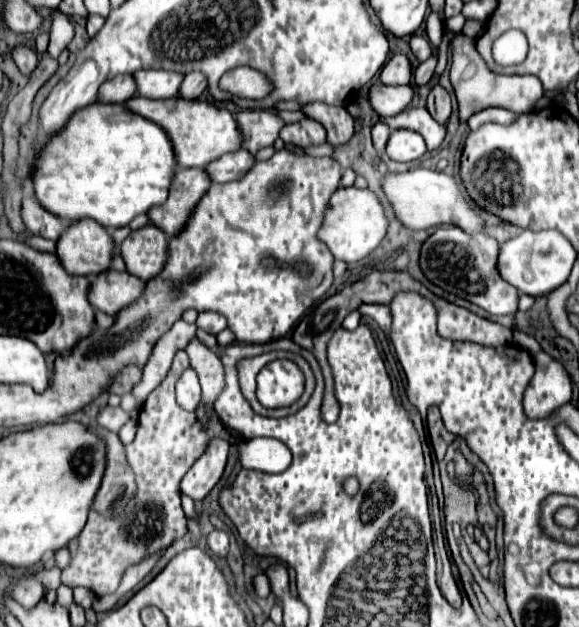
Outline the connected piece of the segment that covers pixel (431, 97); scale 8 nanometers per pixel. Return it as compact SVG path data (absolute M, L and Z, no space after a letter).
M434 86L430 90L430 94L428 94L428 110L438 122L442 122L442 124L448 122L448 118L452 114L452 100L450 100L450 94L442 86Z

